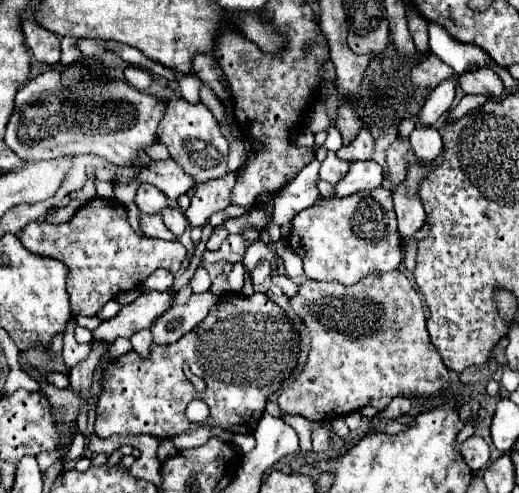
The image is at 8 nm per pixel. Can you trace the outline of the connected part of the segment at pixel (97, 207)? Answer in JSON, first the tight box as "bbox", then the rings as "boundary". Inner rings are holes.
{"bbox":[20,199,186,317],"boundary":[[[92,199],[88,201],[84,207],[80,207],[74,217],[66,223],[60,225],[50,225],[50,223],[28,223],[22,231],[20,237],[22,245],[38,255],[50,255],[62,263],[68,265],[70,273],[68,273],[68,281],[66,281],[66,289],[70,295],[70,311],[74,317],[78,315],[86,315],[86,317],[94,317],[110,299],[114,299],[118,293],[126,293],[126,291],[134,291],[138,289],[158,267],[164,267],[172,273],[176,273],[182,265],[182,259],[186,257],[186,249],[180,241],[162,241],[162,239],[140,239],[130,223],[128,223],[128,215],[124,205],[120,205],[114,199]]]}

